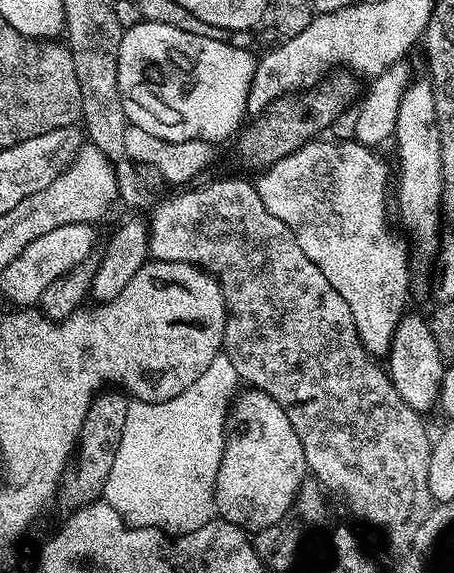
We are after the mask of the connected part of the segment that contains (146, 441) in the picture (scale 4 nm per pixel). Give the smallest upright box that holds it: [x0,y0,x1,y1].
[102,353,241,533]

